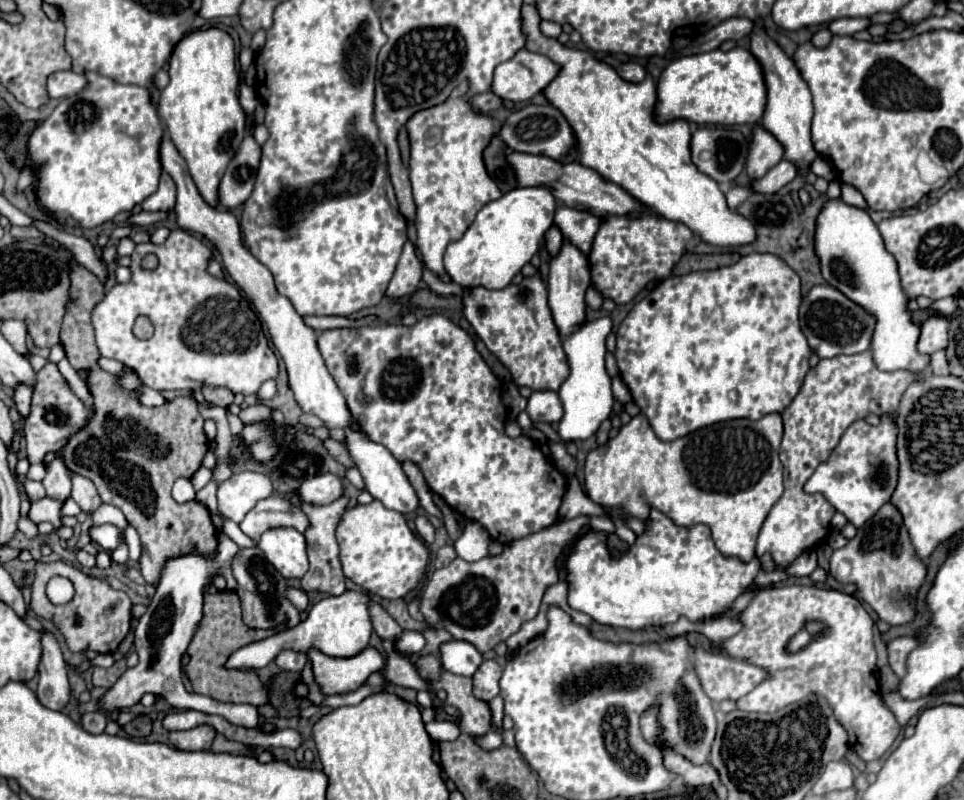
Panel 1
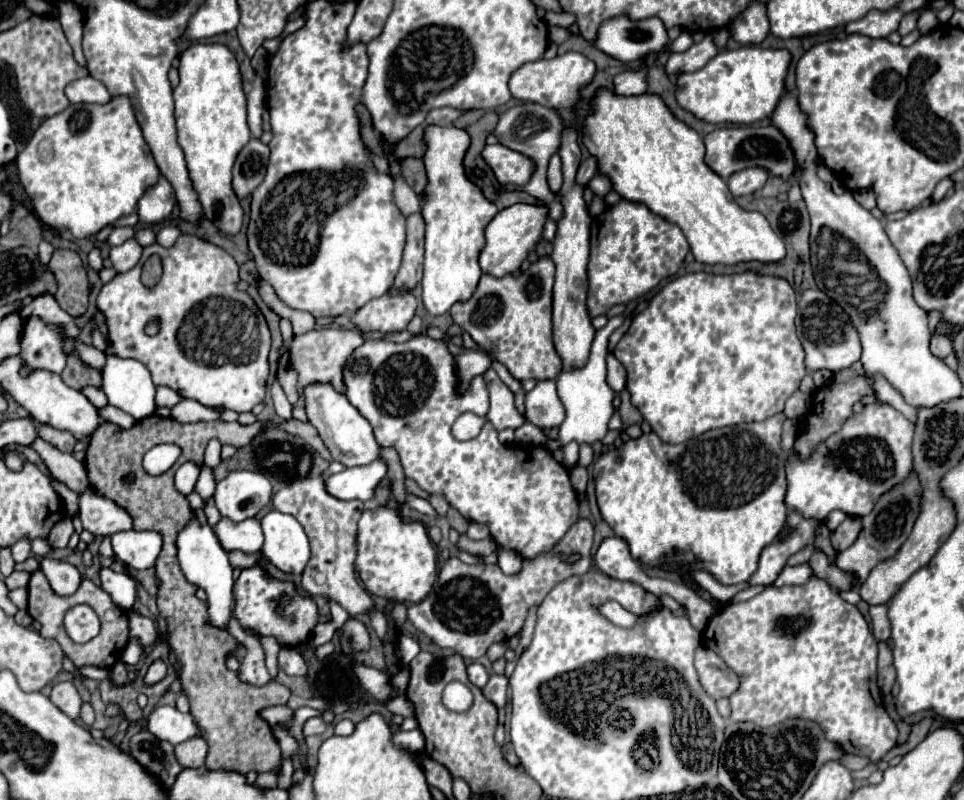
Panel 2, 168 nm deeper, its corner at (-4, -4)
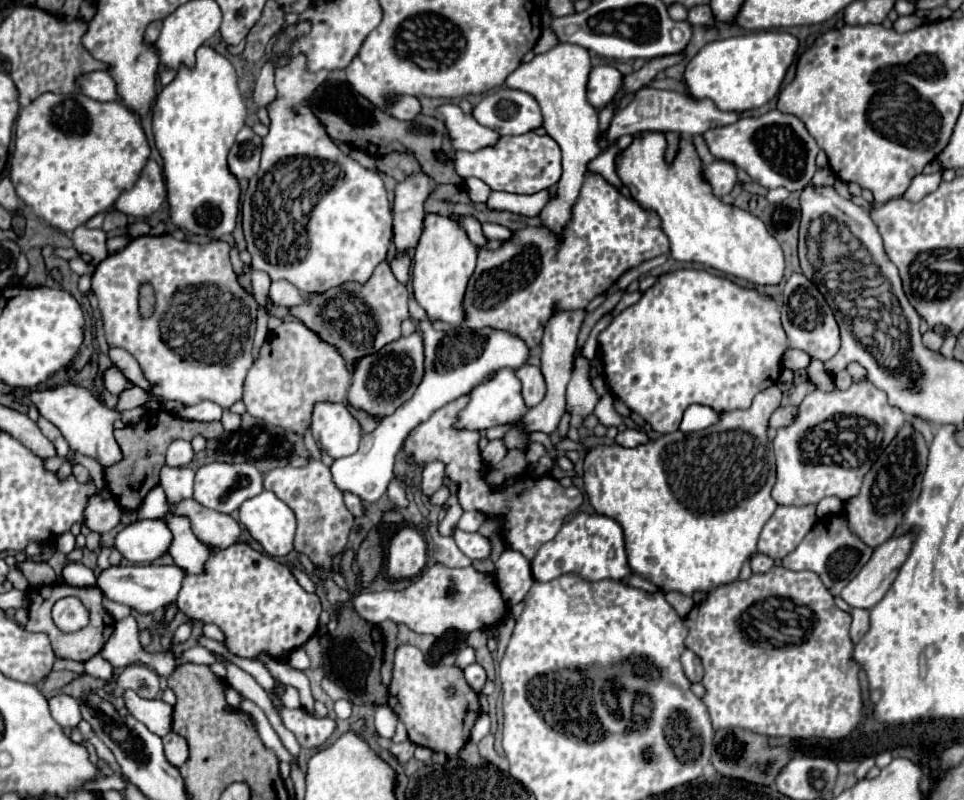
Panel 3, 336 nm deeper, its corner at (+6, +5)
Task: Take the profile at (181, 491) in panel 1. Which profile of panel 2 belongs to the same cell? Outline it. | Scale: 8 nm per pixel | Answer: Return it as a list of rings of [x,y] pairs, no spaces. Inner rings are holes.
[[[185,462],[183,466],[179,466],[177,474],[175,474],[175,488],[177,492],[181,492],[183,496],[191,494],[193,492],[193,486],[197,482],[197,476],[199,476],[199,466],[193,464],[193,462]]]

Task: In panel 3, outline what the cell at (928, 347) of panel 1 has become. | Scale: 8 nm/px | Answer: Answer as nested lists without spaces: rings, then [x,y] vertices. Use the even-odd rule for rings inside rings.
[[[929,329],[927,333],[923,333],[923,345],[927,349],[933,349],[933,351],[939,351],[941,345],[943,345],[943,337],[937,335],[933,329]]]

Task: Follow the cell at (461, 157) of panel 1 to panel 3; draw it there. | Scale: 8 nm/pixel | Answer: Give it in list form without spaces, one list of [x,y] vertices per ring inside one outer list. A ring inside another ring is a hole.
[[[435,213],[425,215],[423,235],[413,257],[413,293],[417,303],[425,309],[431,321],[443,321],[449,325],[461,325],[465,319],[463,295],[467,281],[475,269],[475,245],[469,241],[459,221],[441,217]]]

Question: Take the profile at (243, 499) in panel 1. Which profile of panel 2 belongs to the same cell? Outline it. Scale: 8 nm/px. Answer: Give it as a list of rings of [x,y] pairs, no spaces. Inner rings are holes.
[[[239,470],[219,480],[213,496],[221,516],[241,522],[257,516],[271,502],[273,490],[269,480],[265,480],[259,472]]]

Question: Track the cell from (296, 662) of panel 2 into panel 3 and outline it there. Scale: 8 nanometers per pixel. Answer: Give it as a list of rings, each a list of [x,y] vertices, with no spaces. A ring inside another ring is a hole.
[[[299,647],[299,649],[295,649],[295,651],[287,657],[287,665],[305,671],[305,669],[309,669],[309,657],[307,657],[307,653]]]

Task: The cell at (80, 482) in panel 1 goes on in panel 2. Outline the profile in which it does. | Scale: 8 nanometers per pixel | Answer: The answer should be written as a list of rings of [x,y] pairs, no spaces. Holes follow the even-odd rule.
[[[37,438],[31,448],[41,456],[41,460],[45,462],[45,466],[49,468],[51,476],[59,482],[63,482],[69,490],[73,490],[75,494],[81,496],[81,492],[89,490],[89,480],[87,480],[87,472],[85,466],[75,460],[71,454],[59,452],[57,448],[53,448],[51,444],[43,442],[41,438]]]

